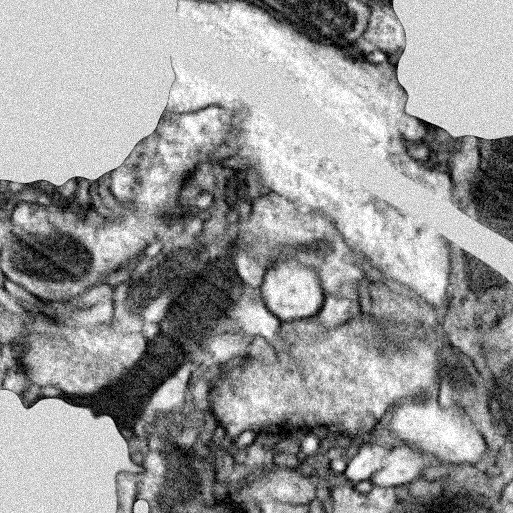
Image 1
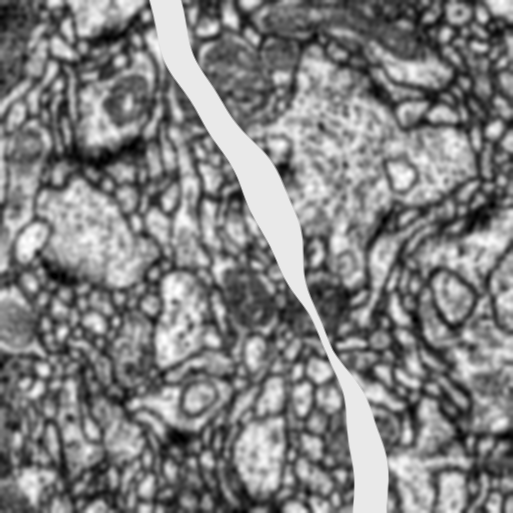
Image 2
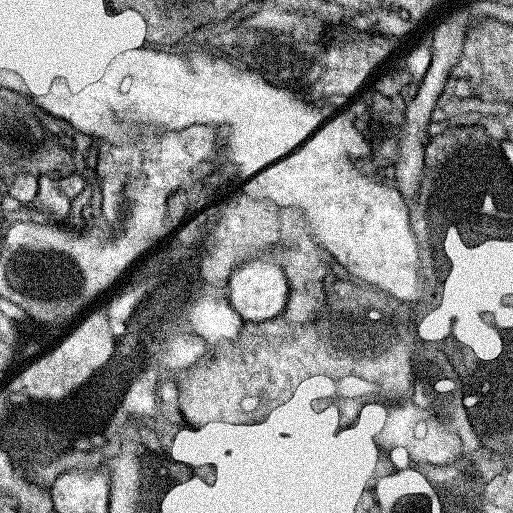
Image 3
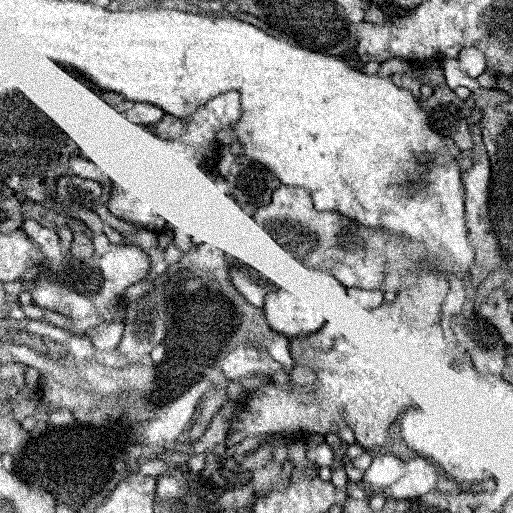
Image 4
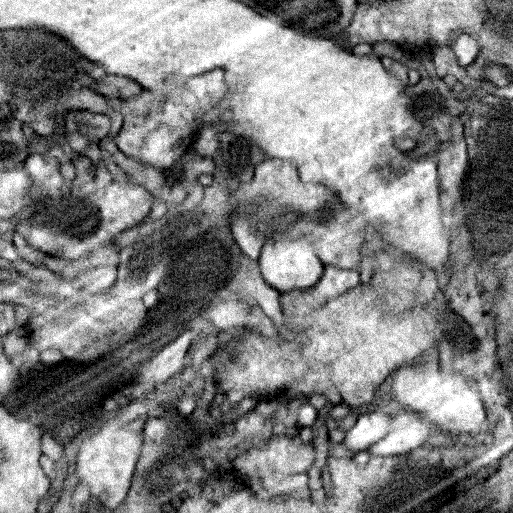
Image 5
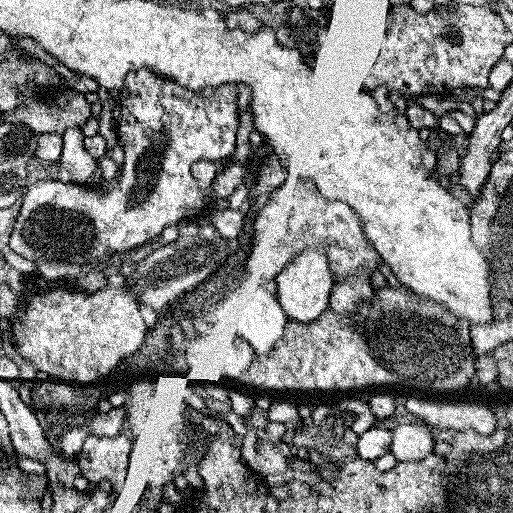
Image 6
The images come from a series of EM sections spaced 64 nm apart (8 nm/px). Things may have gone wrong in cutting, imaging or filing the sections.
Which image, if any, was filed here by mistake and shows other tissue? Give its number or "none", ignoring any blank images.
2

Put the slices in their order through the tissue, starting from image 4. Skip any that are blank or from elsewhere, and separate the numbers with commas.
4, 5, 1, 3, 6

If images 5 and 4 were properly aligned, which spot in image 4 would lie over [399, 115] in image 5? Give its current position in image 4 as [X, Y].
[414, 130]

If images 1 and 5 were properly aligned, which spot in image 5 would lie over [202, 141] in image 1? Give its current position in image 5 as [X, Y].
[207, 104]

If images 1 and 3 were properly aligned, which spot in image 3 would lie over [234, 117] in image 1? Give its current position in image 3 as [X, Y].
[217, 134]

